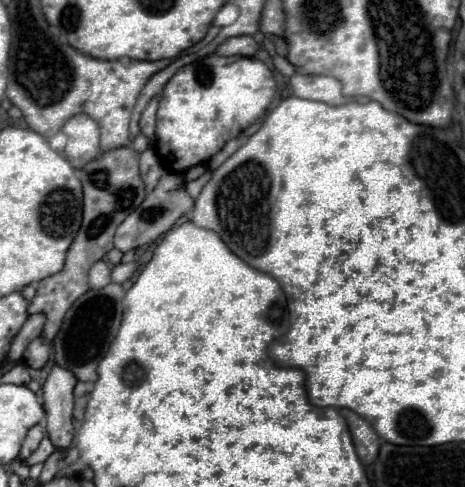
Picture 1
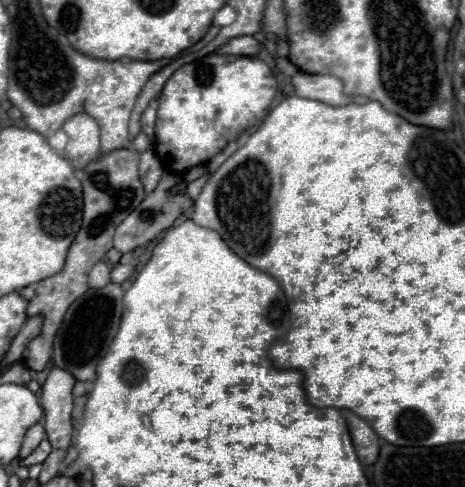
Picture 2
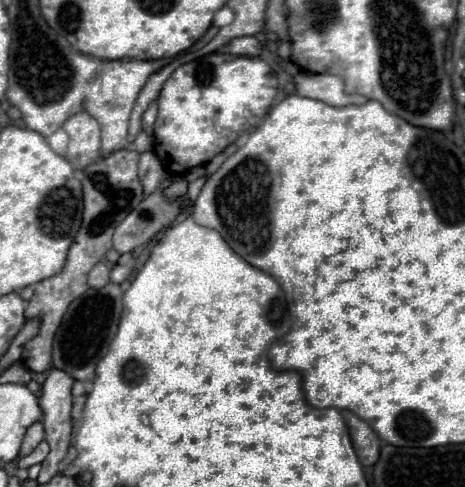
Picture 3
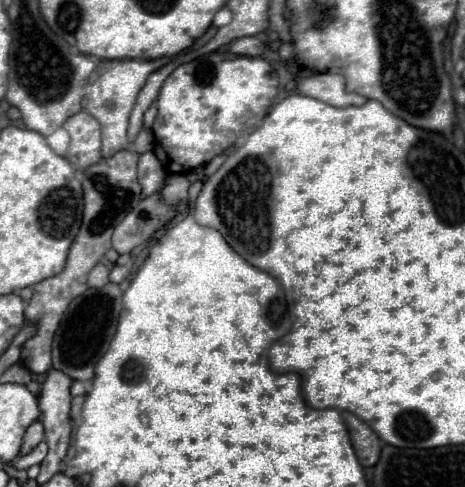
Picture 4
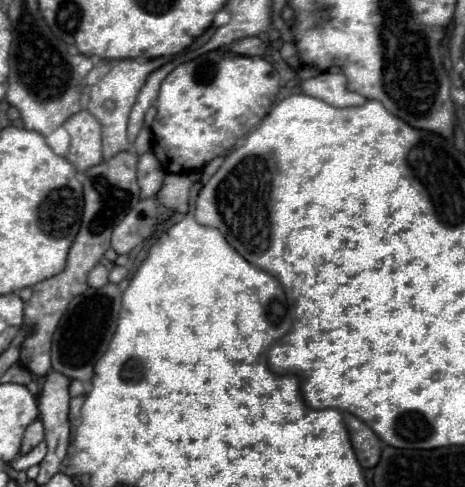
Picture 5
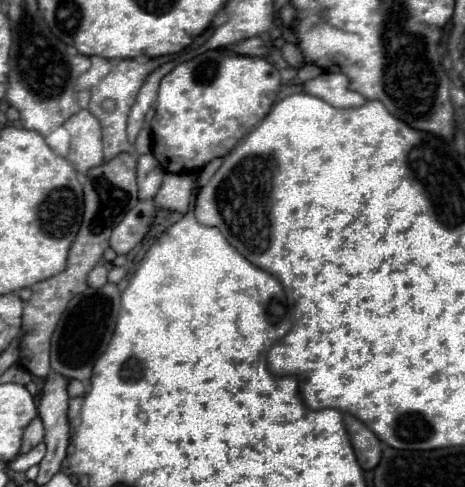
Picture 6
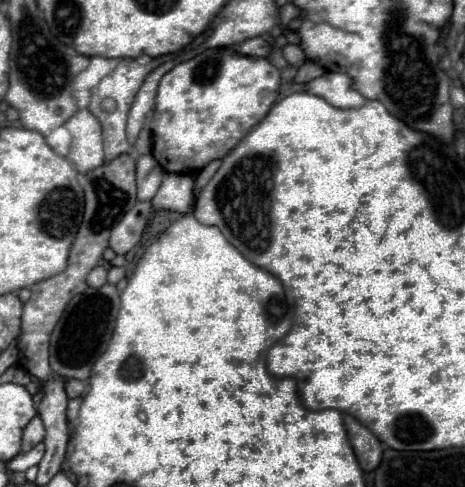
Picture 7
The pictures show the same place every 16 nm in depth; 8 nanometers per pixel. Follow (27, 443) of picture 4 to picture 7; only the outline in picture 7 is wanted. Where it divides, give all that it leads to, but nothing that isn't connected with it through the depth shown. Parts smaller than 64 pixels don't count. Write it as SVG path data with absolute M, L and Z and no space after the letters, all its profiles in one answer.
M34 416L28 426L24 428L24 436L22 436L22 450L28 452L30 448L34 448L36 444L40 444L44 440L44 426L40 416Z

